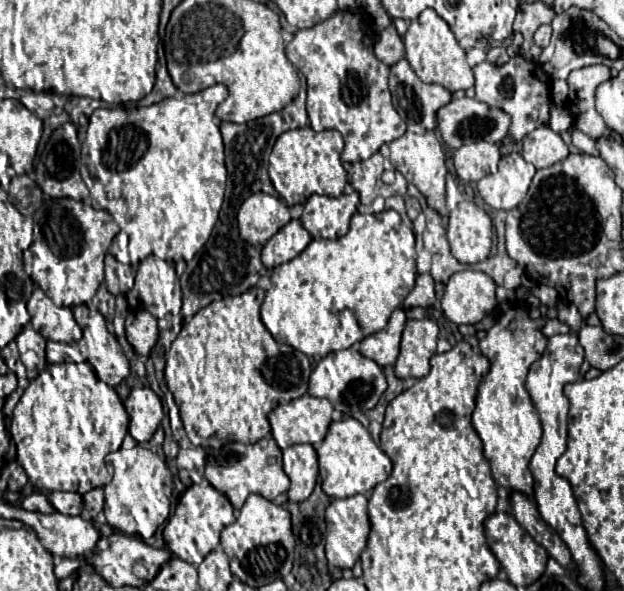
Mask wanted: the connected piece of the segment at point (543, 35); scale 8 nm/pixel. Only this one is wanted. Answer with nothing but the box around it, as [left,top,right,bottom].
[534,24,552,48]

